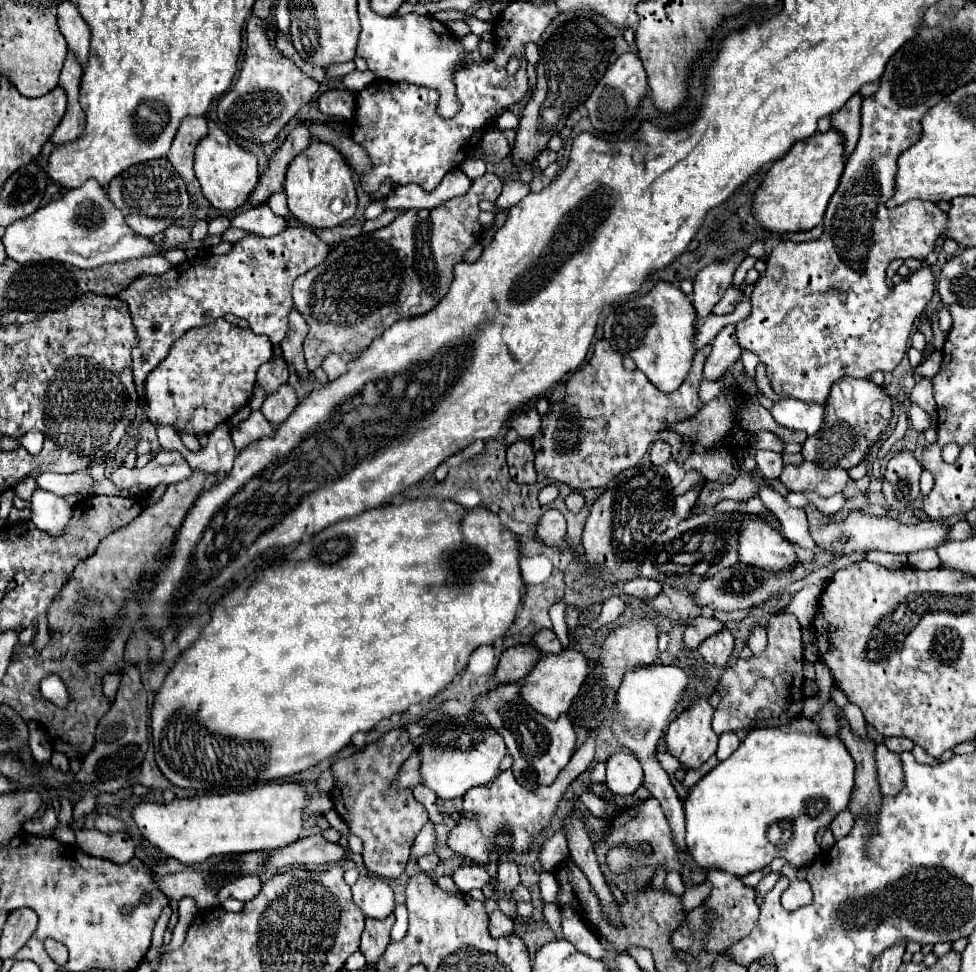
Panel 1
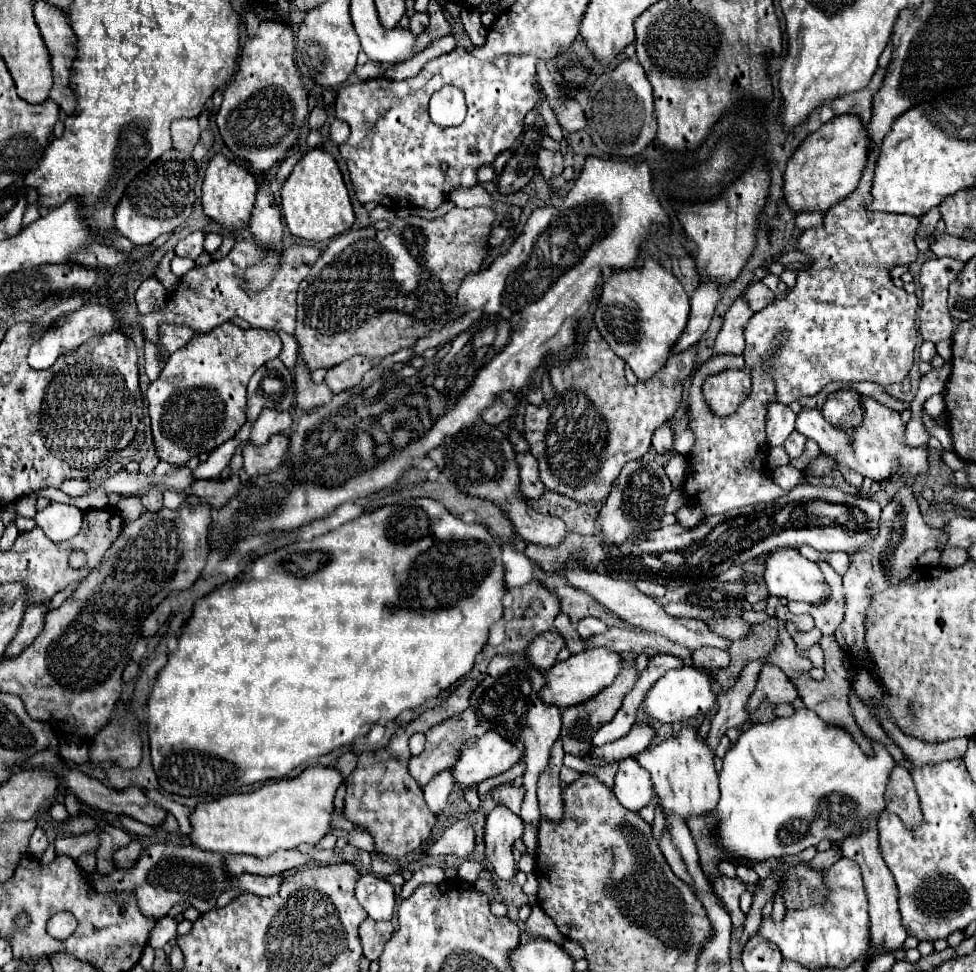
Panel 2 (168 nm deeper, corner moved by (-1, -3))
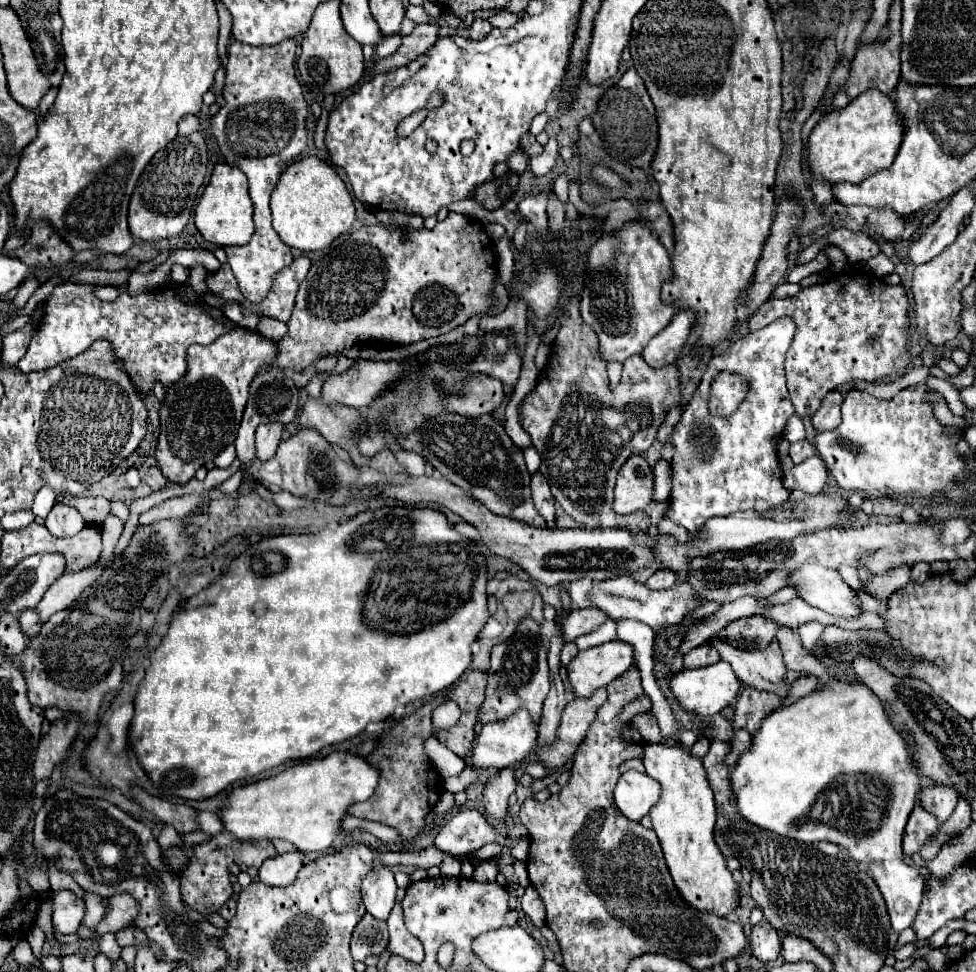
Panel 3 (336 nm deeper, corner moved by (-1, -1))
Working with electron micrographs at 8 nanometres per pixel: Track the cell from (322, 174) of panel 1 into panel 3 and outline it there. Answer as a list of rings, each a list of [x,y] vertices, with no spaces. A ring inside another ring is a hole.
[[[306,156],[292,162],[280,176],[272,200],[272,226],[284,244],[314,252],[326,248],[340,234],[348,232],[354,222],[354,204],[346,190],[346,184],[336,170],[318,156]]]

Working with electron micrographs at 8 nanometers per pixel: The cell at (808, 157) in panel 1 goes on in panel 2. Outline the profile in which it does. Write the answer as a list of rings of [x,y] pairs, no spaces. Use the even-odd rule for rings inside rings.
[[[858,114],[834,116],[816,132],[808,134],[790,158],[784,172],[784,196],[788,206],[796,212],[826,212],[830,206],[856,190],[860,176],[868,164],[868,154],[870,134],[866,126],[862,126],[862,118],[858,118]]]

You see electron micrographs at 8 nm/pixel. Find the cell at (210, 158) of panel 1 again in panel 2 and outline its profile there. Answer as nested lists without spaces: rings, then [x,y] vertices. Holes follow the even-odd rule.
[[[216,154],[206,168],[206,176],[202,184],[202,210],[210,220],[218,222],[224,230],[240,232],[250,220],[256,188],[258,188],[256,178],[246,168],[230,162],[222,154]]]

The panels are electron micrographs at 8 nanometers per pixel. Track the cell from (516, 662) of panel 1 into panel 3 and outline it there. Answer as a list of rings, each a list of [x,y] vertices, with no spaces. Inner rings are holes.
[[[584,608],[584,610],[572,610],[566,618],[562,618],[562,640],[574,642],[578,636],[588,634],[596,630],[600,624],[606,622],[606,612],[598,608]]]

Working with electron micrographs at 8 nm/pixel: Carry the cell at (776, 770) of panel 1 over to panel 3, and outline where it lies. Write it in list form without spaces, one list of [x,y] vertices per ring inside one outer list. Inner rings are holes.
[[[834,680],[834,682],[828,682],[826,686],[822,686],[820,690],[812,692],[810,696],[804,696],[804,698],[796,700],[790,706],[774,710],[768,718],[762,720],[762,724],[758,728],[758,734],[752,736],[750,748],[746,748],[740,754],[738,762],[730,768],[730,790],[732,790],[734,798],[736,798],[738,812],[750,824],[754,824],[758,828],[764,828],[768,832],[774,832],[778,836],[786,836],[786,838],[798,840],[798,842],[820,842],[820,840],[834,842],[834,844],[846,848],[854,860],[866,862],[870,866],[870,874],[874,876],[874,880],[876,880],[876,884],[878,884],[878,888],[880,888],[880,892],[882,892],[882,896],[886,900],[886,908],[888,908],[892,930],[900,934],[912,924],[912,920],[914,920],[914,916],[918,912],[920,900],[922,900],[922,890],[924,890],[924,882],[922,882],[922,876],[920,876],[918,868],[916,866],[908,866],[908,864],[902,862],[902,834],[904,834],[904,826],[906,826],[906,820],[908,820],[908,816],[910,816],[910,812],[914,808],[916,794],[920,792],[920,780],[918,780],[914,768],[916,766],[912,762],[912,756],[908,754],[906,740],[890,724],[888,716],[884,714],[884,706],[874,696],[874,692],[868,686],[864,686],[864,684],[848,684],[848,682]]]

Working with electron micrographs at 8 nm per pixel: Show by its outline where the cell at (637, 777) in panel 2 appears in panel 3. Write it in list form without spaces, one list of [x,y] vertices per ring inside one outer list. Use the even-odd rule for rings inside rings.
[[[628,770],[620,776],[614,790],[616,806],[630,820],[640,820],[660,798],[660,784],[636,770]]]

